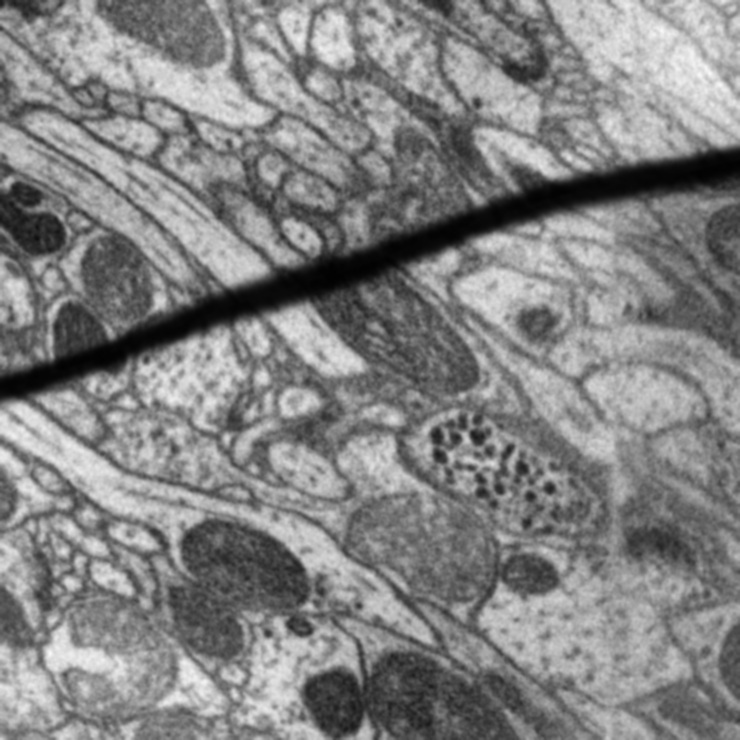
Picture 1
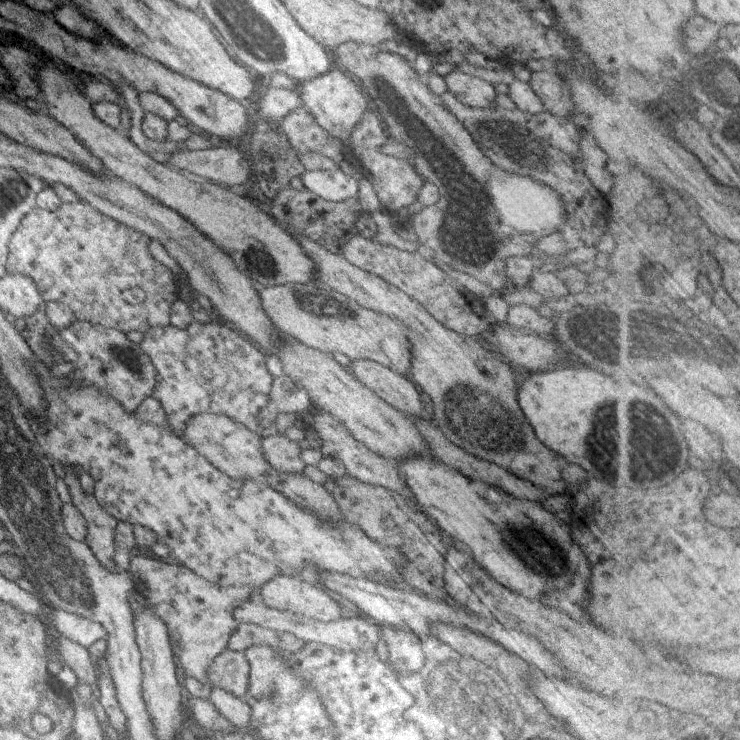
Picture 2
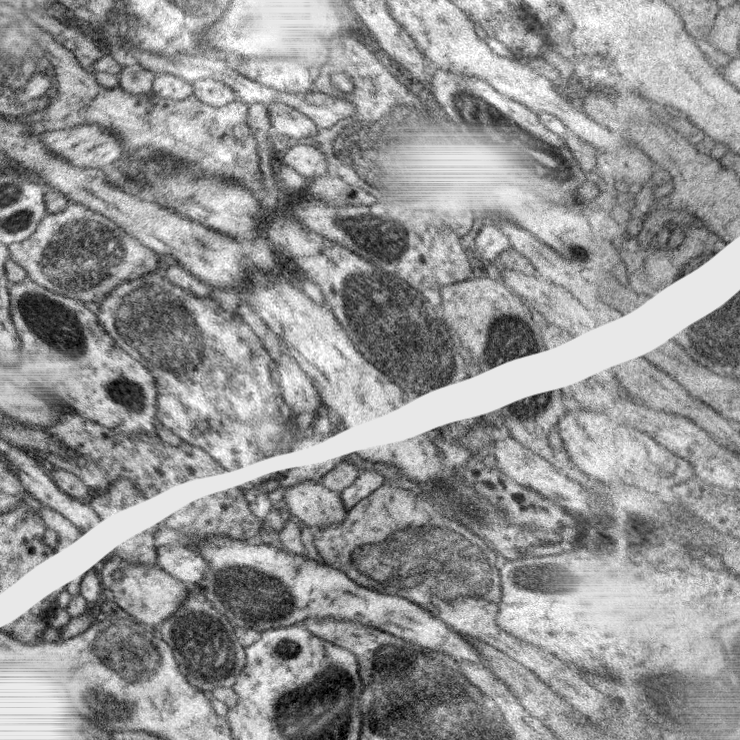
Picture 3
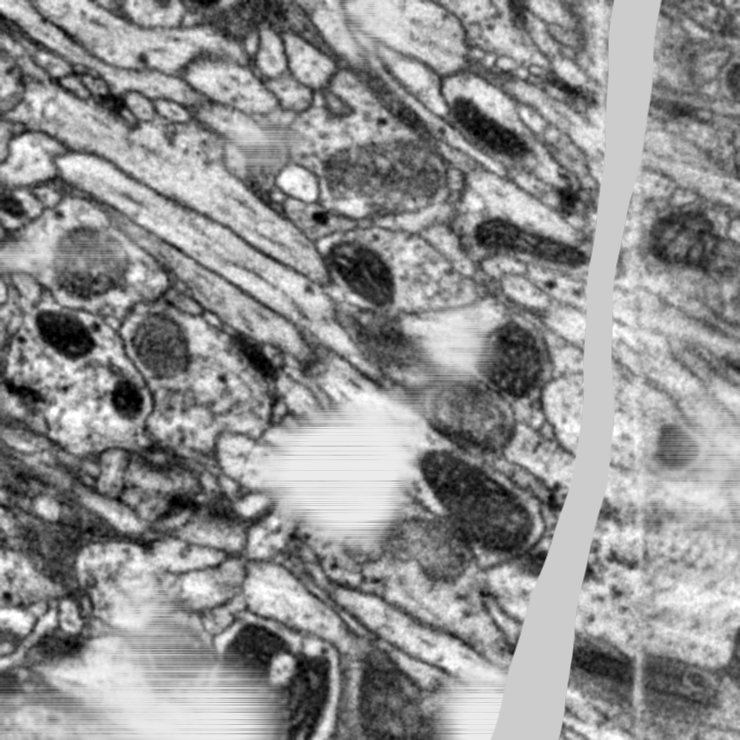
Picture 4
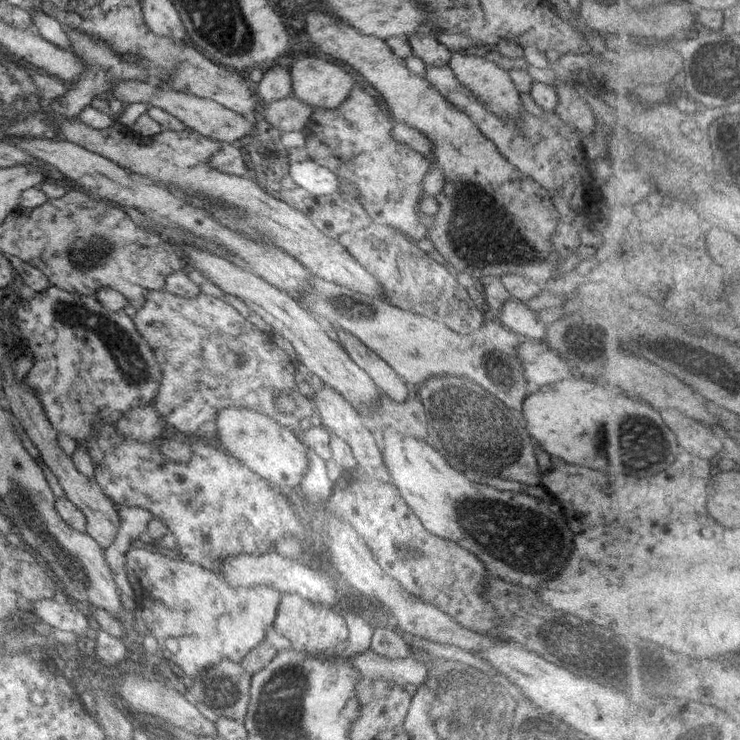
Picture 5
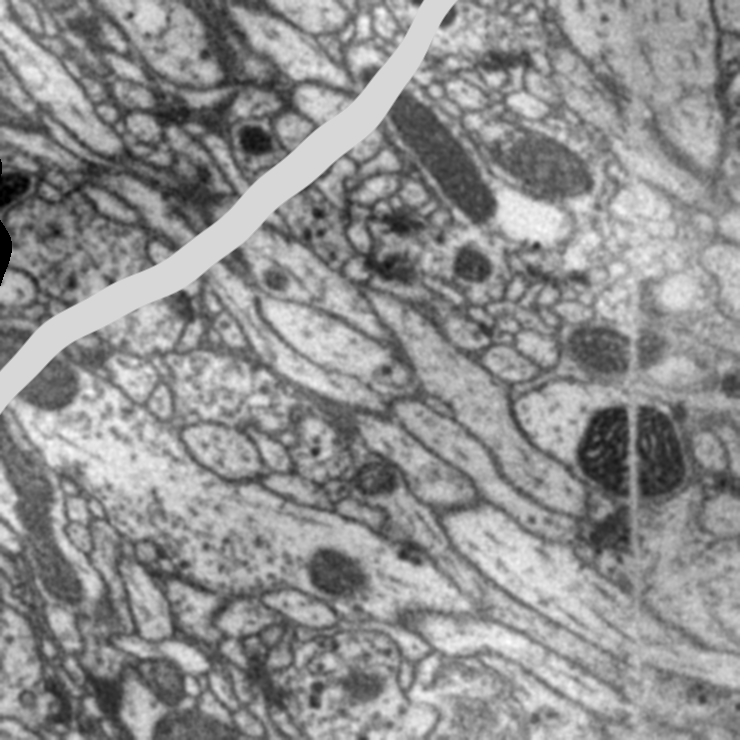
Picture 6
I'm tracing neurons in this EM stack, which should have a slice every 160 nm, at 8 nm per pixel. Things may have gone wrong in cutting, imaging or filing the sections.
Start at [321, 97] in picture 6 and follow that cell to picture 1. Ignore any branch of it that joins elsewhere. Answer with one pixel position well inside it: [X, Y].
[332, 35]

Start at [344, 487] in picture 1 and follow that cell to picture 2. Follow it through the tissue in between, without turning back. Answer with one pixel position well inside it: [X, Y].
[235, 451]

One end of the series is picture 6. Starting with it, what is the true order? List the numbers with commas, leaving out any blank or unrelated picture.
6, 2, 5, 4, 3, 1

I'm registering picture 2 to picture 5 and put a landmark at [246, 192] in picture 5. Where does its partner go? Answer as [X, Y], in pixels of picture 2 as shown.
[253, 200]

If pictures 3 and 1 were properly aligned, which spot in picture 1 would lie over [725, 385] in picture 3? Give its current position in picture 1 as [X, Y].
[732, 299]

